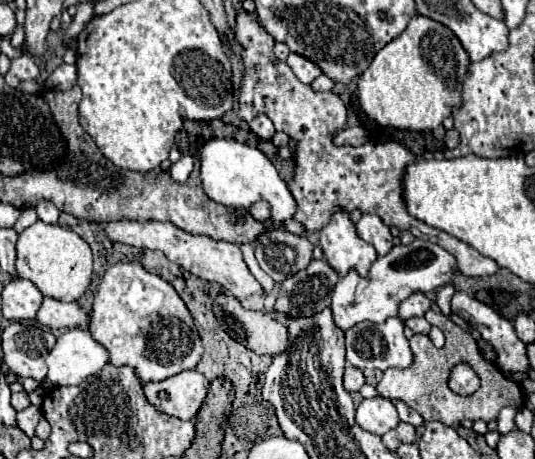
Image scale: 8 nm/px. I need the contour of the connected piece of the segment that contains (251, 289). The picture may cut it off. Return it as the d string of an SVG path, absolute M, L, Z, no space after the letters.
M121 220L121 222L109 222L105 224L105 232L111 240L131 244L135 248L149 248L149 250L161 250L171 262L179 264L181 268L189 270L193 276L217 282L227 292L231 292L237 298L247 298L253 294L265 296L261 284L255 280L255 276L249 272L243 254L237 244L231 242L217 242L209 236L193 236L179 226L171 222L157 222L157 220Z

